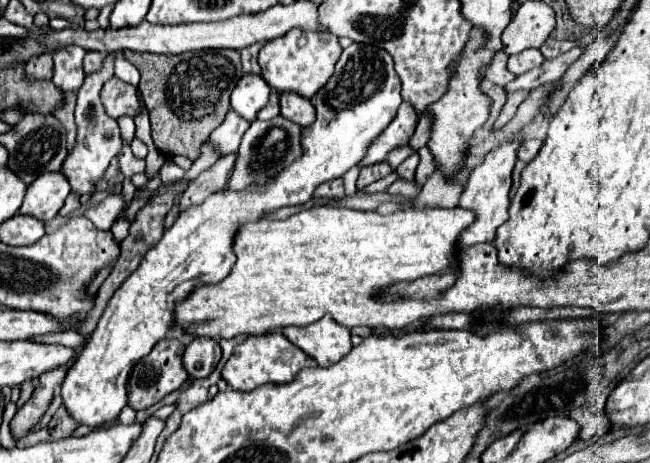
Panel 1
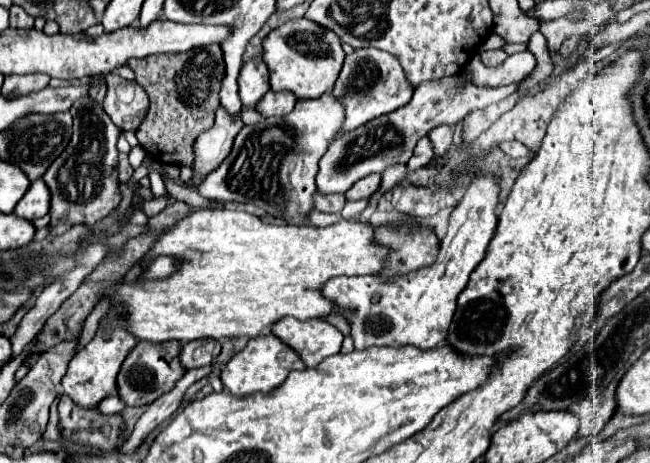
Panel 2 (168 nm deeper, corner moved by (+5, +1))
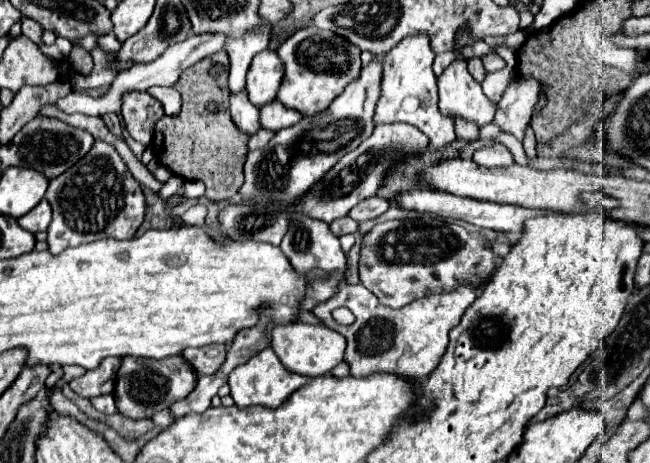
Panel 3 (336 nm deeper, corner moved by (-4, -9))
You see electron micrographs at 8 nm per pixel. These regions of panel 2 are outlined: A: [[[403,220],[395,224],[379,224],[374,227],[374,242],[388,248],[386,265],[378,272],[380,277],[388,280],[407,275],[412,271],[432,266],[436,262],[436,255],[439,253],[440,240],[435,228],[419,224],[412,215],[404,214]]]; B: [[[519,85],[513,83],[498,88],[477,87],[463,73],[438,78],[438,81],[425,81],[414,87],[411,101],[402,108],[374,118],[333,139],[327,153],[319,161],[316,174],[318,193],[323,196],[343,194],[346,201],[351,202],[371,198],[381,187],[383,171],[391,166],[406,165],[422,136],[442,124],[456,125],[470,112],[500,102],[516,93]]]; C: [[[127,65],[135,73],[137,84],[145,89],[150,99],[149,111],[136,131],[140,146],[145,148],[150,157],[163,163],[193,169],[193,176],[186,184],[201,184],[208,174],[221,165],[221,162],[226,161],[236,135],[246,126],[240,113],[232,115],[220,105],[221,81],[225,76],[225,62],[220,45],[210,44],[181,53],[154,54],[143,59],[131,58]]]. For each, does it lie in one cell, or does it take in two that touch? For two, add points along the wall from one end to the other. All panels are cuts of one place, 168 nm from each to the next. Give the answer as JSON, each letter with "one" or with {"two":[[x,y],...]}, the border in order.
{"A":"one","B":{"two":[[381,175],[379,173],[366,175],[359,179],[344,195]]},"C":{"two":[[220,105],[215,111],[213,124],[194,140],[193,169]]}}

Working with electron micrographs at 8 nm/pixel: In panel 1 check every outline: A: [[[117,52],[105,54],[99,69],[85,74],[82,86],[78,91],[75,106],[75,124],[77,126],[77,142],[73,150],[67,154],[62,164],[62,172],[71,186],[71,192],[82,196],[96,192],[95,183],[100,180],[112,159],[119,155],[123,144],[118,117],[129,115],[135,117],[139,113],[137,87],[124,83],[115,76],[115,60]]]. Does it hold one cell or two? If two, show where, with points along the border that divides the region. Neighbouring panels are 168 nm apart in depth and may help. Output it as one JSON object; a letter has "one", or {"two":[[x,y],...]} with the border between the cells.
{"A":{"two":[[114,76],[101,87],[99,99],[105,112],[116,120]]}}

